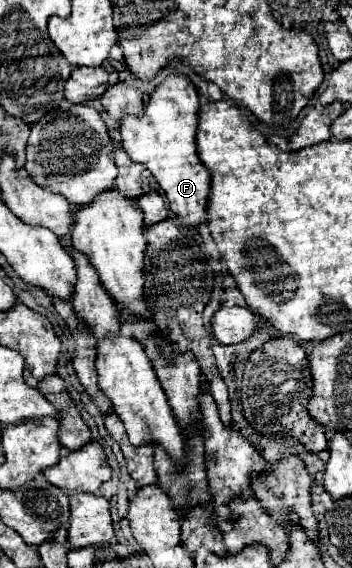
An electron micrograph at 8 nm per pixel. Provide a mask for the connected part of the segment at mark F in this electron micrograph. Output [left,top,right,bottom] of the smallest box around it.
[120,68,210,226]

